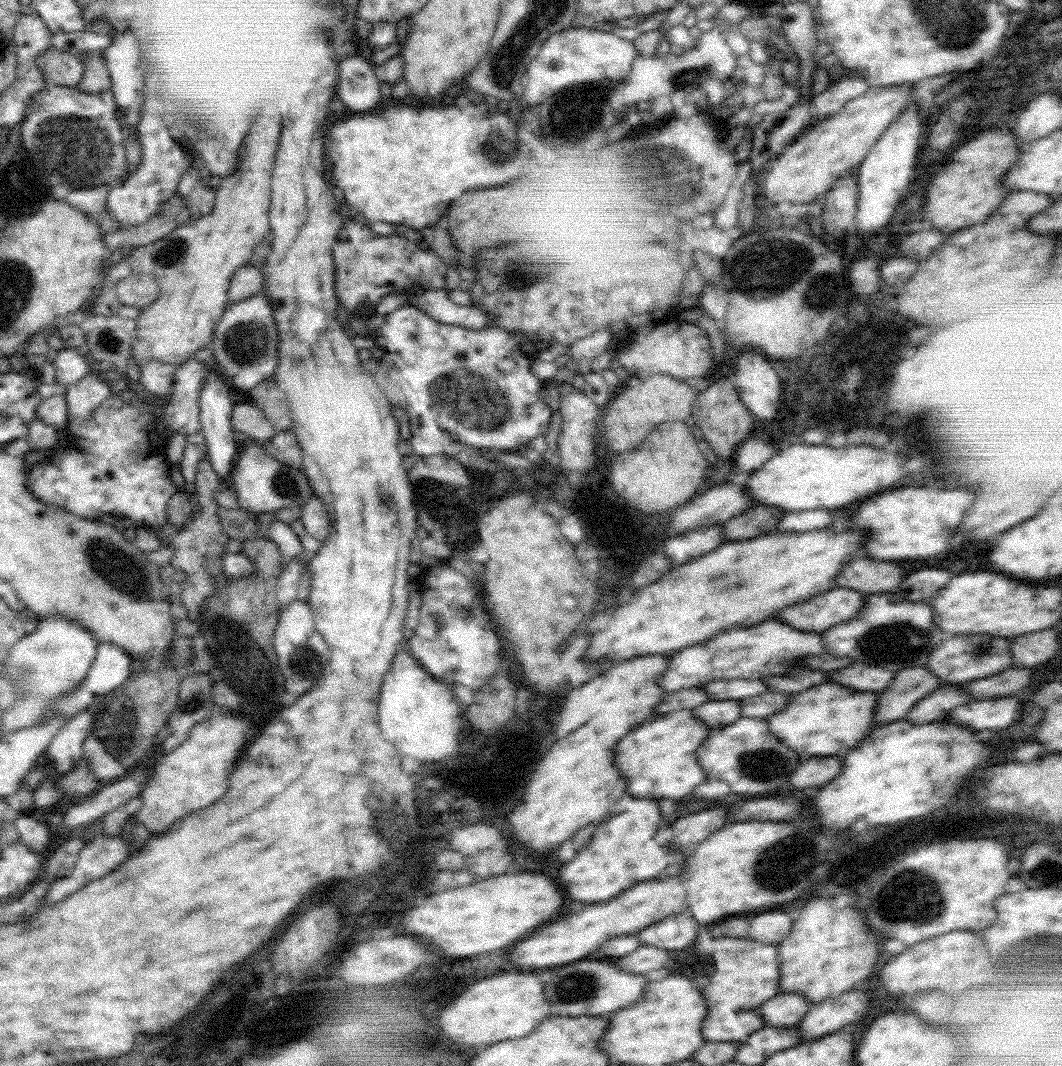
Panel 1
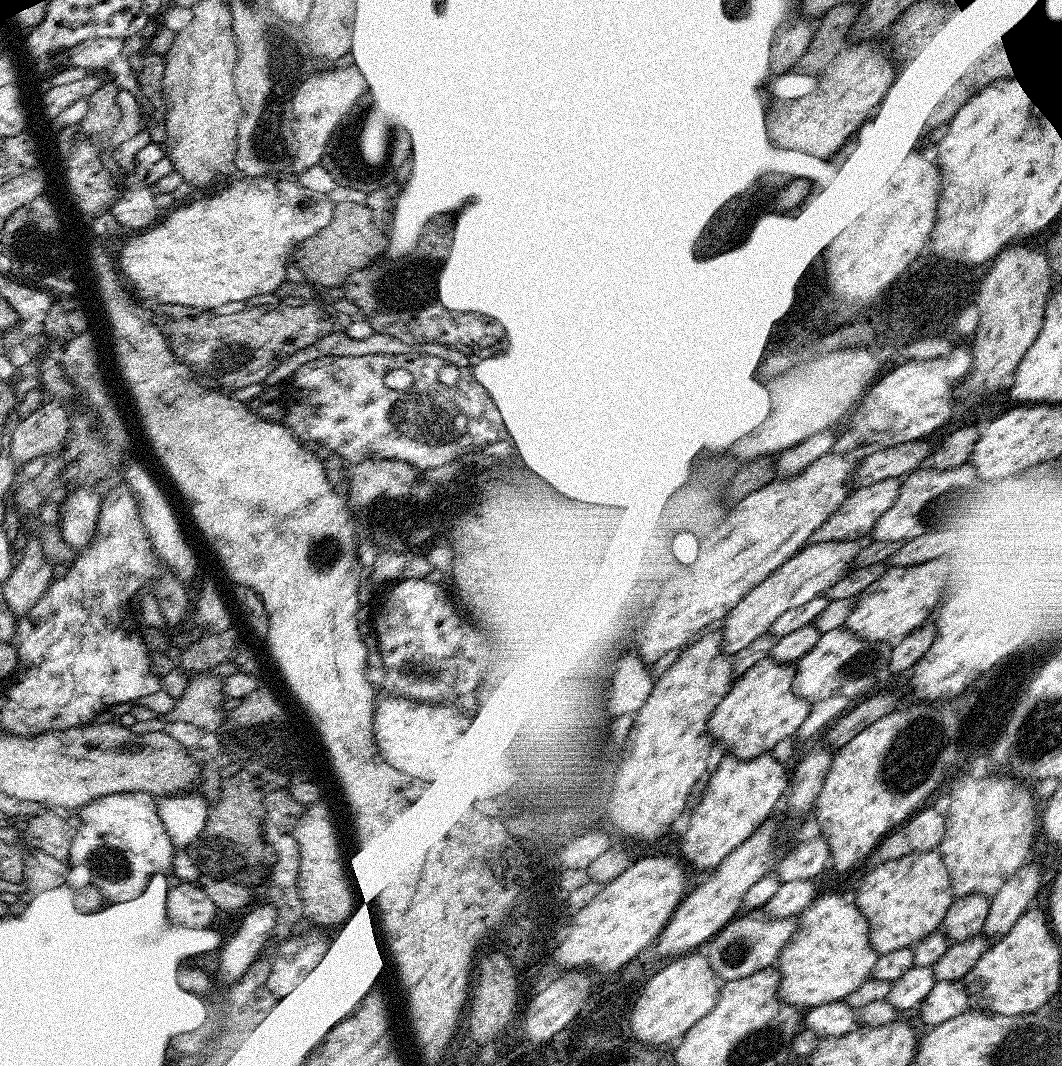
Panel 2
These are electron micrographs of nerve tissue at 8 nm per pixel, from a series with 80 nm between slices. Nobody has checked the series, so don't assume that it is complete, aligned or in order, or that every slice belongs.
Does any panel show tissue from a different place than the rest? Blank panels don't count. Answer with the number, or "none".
none

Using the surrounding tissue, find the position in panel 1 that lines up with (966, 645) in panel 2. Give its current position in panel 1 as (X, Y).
(856, 795)

